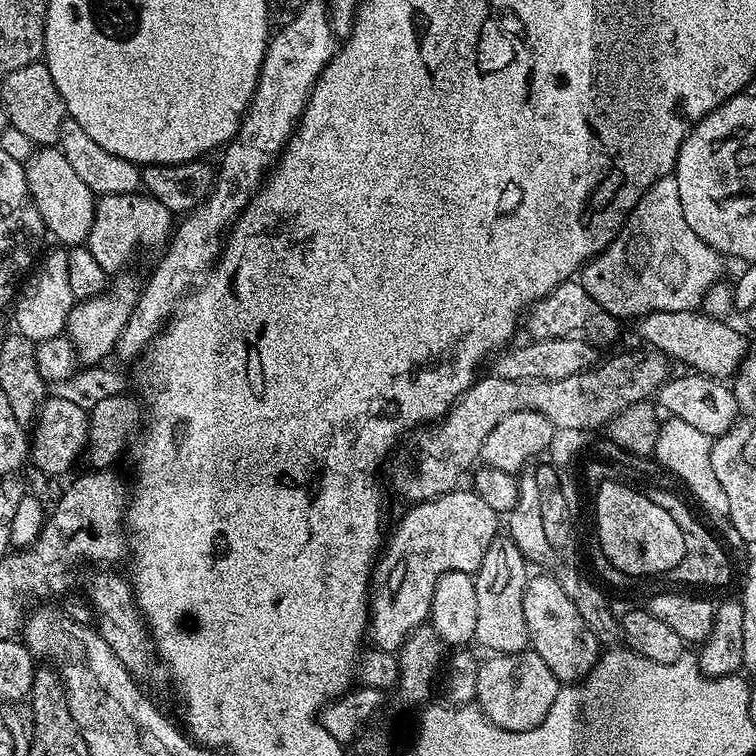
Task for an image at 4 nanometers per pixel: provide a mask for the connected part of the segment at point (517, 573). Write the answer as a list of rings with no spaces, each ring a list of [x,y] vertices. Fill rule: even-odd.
[[[498,534],[482,556],[481,565],[474,573],[474,591],[478,596],[478,624],[475,643],[489,648],[492,654],[514,654],[529,647],[526,618],[522,611],[522,598],[530,575],[529,561],[512,540],[511,535]]]

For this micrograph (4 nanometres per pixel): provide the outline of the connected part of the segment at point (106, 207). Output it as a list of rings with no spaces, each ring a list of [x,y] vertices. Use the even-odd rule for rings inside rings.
[[[140,192],[102,196],[96,201],[94,226],[90,226],[86,247],[101,264],[102,270],[120,274],[127,269],[124,267],[135,258],[139,248],[163,249],[173,231],[174,214],[152,196]]]

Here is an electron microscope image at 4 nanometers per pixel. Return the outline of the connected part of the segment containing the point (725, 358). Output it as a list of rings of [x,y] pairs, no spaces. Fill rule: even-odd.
[[[701,311],[691,312],[651,312],[635,321],[636,332],[649,344],[649,349],[671,358],[681,360],[685,369],[702,376],[712,376],[715,380],[727,381],[740,371],[750,345],[740,332],[735,332],[723,319],[715,318]]]

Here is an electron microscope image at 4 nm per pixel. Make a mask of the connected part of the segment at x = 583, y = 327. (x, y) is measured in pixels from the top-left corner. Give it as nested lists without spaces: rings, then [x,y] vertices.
[[[576,278],[562,282],[550,294],[533,302],[526,313],[526,324],[527,320],[529,337],[532,340],[574,336],[577,340],[585,340],[587,344],[594,345],[597,350],[604,350],[620,336],[621,321],[611,316],[602,306],[598,306],[598,302],[594,302],[594,298],[586,294],[583,284]]]

